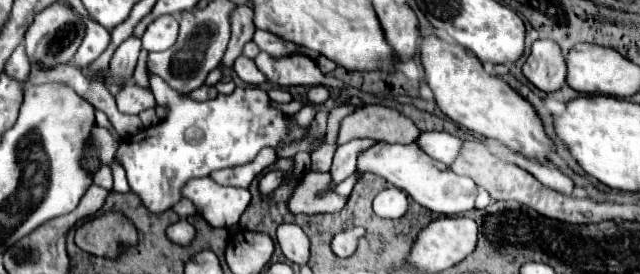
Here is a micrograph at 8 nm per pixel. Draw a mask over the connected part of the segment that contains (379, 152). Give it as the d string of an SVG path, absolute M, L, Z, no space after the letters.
M377 142L369 150L363 150L357 156L357 168L361 172L373 172L399 190L407 192L417 204L429 208L435 214L443 216L455 216L455 214L465 214L475 208L475 198L477 198L477 184L469 176L459 176L449 170L443 162L433 160L427 156L423 150L417 148L417 144L385 144Z

